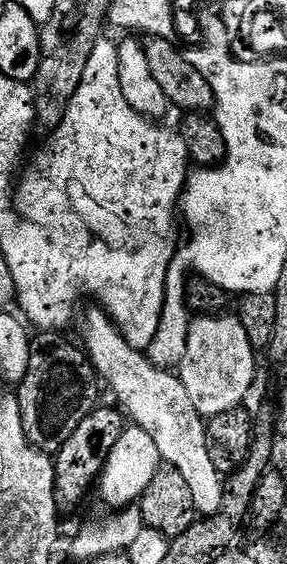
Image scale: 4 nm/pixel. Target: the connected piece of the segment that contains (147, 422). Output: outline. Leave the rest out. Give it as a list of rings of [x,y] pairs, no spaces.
[[[94,309],[83,318],[82,345],[96,375],[106,385],[107,382],[111,385],[116,398],[114,401],[121,407],[124,415],[134,425],[149,432],[153,444],[157,444],[160,459],[181,472],[185,484],[189,484],[189,493],[193,496],[196,511],[203,516],[219,513],[219,509],[223,507],[225,482],[213,464],[207,447],[209,435],[203,427],[206,426],[205,419],[197,412],[197,408],[193,408],[193,400],[189,397],[185,384],[178,373],[154,366],[144,351],[132,348],[121,331],[115,327],[106,310]]]

